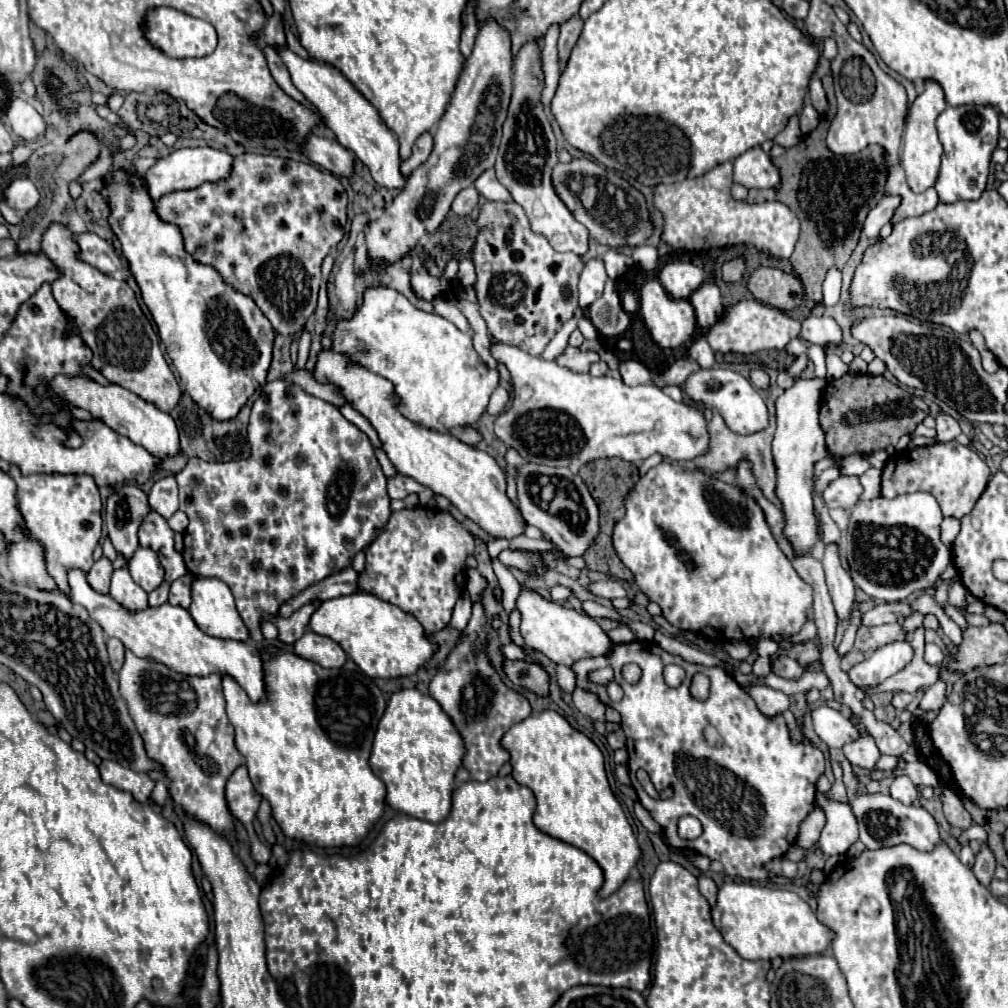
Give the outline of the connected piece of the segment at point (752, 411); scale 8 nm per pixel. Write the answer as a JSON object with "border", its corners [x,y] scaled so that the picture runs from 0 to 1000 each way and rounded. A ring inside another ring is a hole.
{"border":[[[714,364],[694,366],[687,370],[687,374],[683,374],[683,378],[679,380],[679,386],[685,392],[685,396],[690,398],[690,402],[712,408],[720,416],[720,422],[732,432],[746,432],[762,424],[762,406],[754,390],[744,382],[740,374],[728,368],[714,366]]]}

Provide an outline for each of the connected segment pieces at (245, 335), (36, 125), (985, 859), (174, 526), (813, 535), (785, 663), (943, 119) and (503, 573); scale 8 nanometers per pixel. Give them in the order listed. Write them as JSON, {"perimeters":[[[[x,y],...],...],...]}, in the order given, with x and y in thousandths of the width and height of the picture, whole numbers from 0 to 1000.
{"perimeters":[[[[109,168],[99,193],[109,205],[107,221],[119,239],[121,255],[127,259],[187,392],[218,418],[234,414],[254,384],[264,380],[274,334],[270,320],[246,293],[226,283],[210,263],[196,261],[185,251],[179,227],[159,217],[141,174]]],[[[12,96],[10,104],[6,108],[6,116],[8,116],[12,130],[24,140],[34,140],[36,136],[44,134],[46,124],[44,124],[42,116],[30,102],[26,102],[20,96]]],[[[972,836],[972,844],[968,846],[968,856],[964,860],[968,872],[974,876],[974,878],[982,878],[984,870],[986,870],[986,860],[988,860],[988,852],[986,852],[986,846],[984,842],[980,840],[980,836]]],[[[175,507],[175,509],[167,515],[167,521],[169,521],[171,527],[175,527],[175,529],[183,529],[183,525],[185,525],[185,521],[187,521],[187,513],[185,513],[185,509],[183,509],[183,507]]],[[[794,374],[788,378],[784,386],[780,386],[770,396],[770,432],[766,438],[766,451],[770,459],[770,469],[772,469],[770,491],[776,497],[776,509],[780,515],[778,531],[786,537],[792,549],[806,547],[806,543],[813,535],[812,519],[808,513],[808,501],[806,501],[806,467],[808,467],[808,459],[821,451],[817,428],[812,420],[817,386],[819,386],[817,376]]],[[[778,648],[770,650],[770,654],[766,656],[766,666],[772,672],[778,672],[782,676],[792,676],[798,670],[798,664],[792,660],[792,656],[782,652],[782,650],[778,650]]],[[[952,104],[938,106],[931,118],[929,126],[933,132],[933,140],[937,144],[935,166],[929,178],[929,189],[933,199],[944,201],[950,197],[968,197],[978,188],[982,154],[990,142],[990,110],[982,104]]],[[[488,555],[488,564],[496,576],[496,582],[498,582],[498,598],[500,598],[500,604],[506,608],[512,600],[512,594],[514,590],[518,588],[518,582],[516,578],[510,574],[510,570],[498,561],[494,559],[494,555]]]]}

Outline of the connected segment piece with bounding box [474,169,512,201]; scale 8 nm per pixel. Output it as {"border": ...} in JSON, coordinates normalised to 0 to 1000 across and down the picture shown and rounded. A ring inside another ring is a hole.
{"border":[[[482,168],[472,180],[470,186],[484,197],[484,199],[508,199],[506,191],[500,188],[500,184],[492,178],[490,168]]]}

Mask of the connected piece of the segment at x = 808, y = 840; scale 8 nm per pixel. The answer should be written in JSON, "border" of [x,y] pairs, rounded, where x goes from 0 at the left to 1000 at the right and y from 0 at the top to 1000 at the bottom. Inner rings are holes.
{"border":[[[808,803],[800,813],[798,813],[798,818],[794,818],[794,826],[790,830],[790,838],[796,838],[796,840],[804,840],[815,826],[815,820],[817,820],[817,814],[819,814],[819,809],[815,803]]]}

